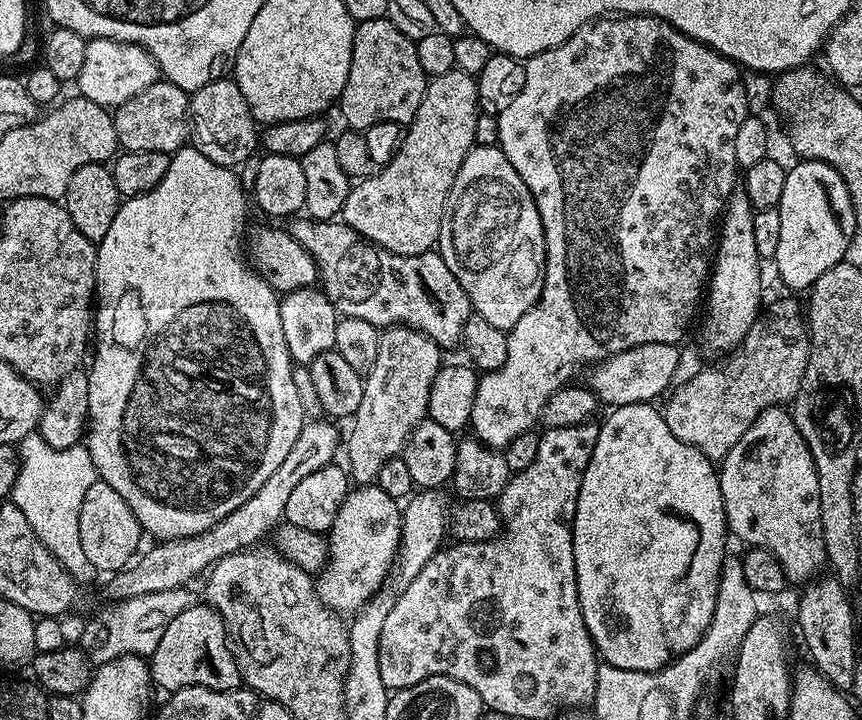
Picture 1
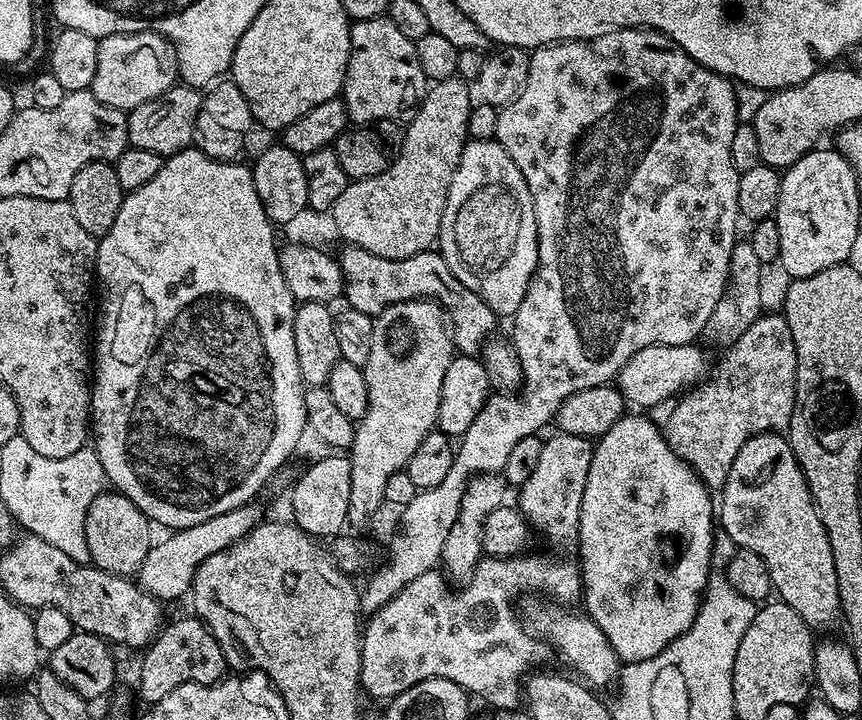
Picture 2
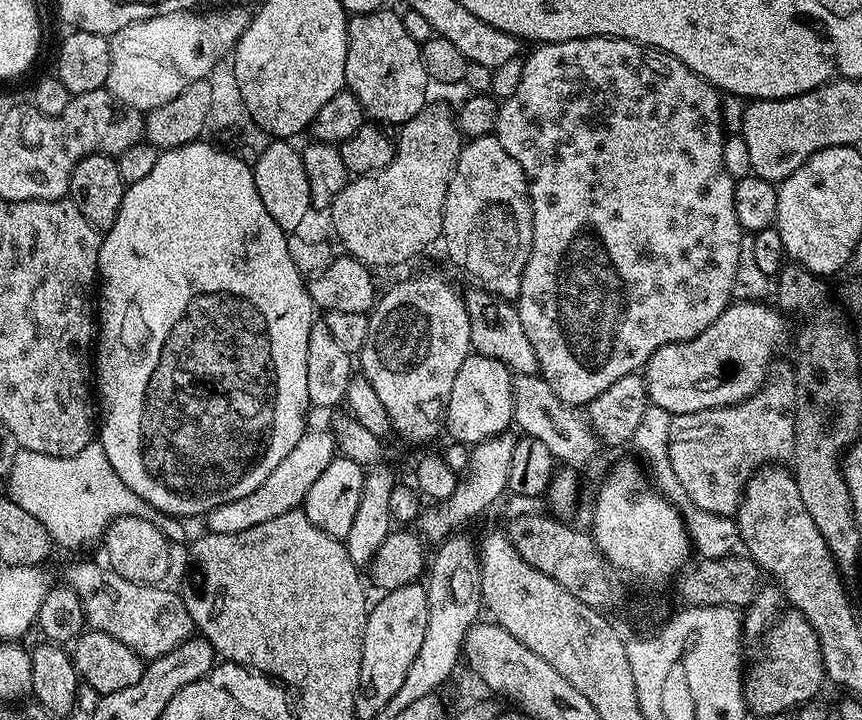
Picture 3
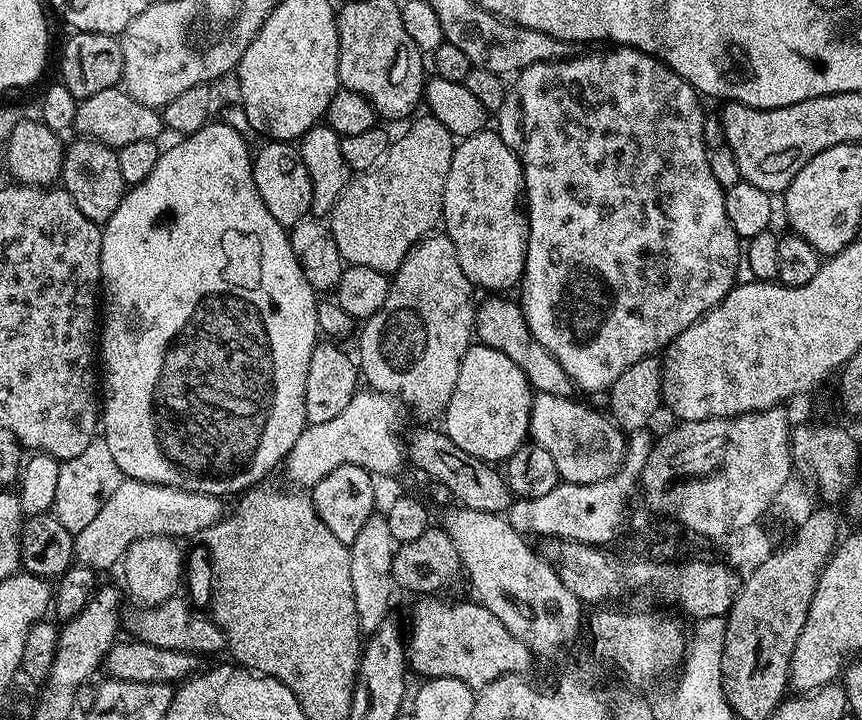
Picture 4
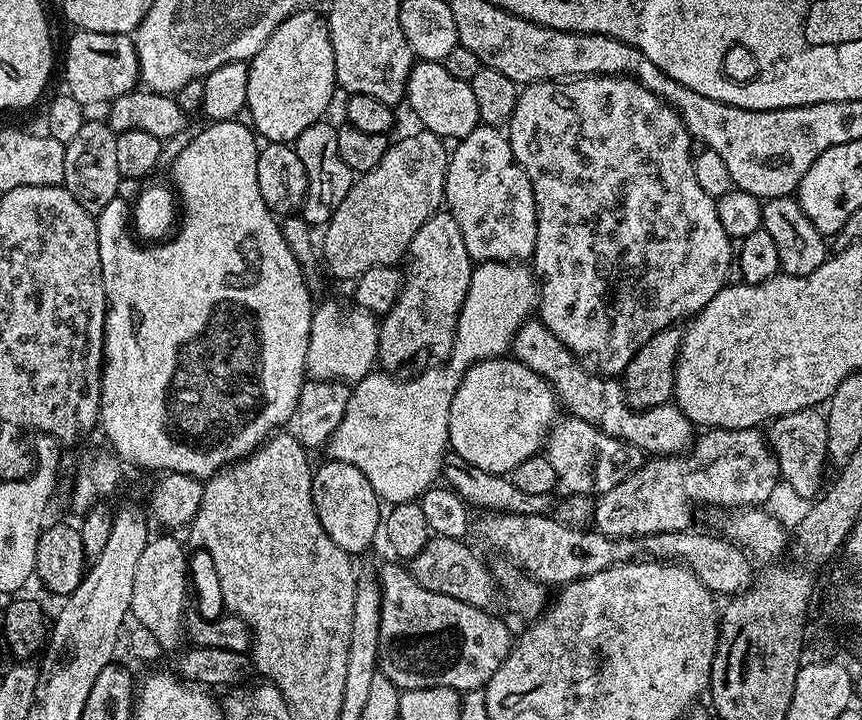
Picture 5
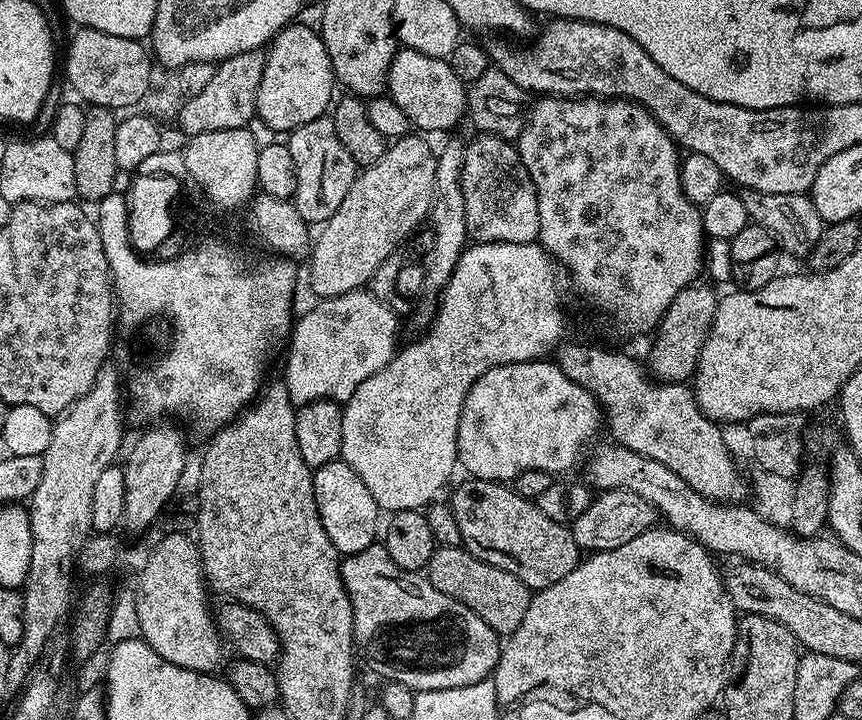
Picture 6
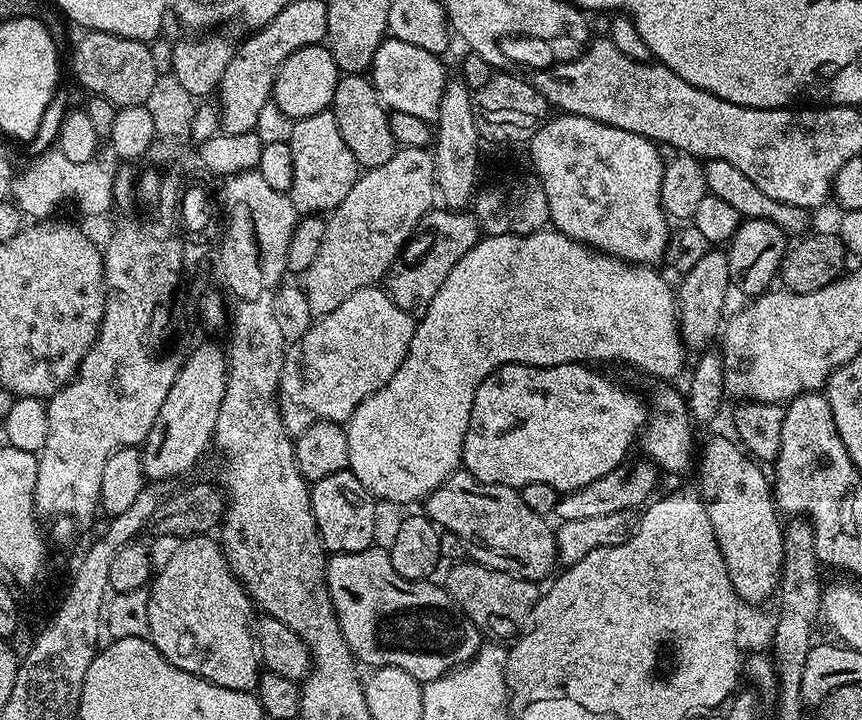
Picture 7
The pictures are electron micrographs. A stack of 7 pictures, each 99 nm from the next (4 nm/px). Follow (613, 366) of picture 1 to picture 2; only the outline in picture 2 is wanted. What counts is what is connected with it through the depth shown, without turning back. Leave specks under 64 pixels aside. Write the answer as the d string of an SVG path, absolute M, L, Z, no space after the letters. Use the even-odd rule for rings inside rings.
M695 343L683 344L682 346L659 344L658 346L646 346L646 350L638 350L638 354L634 354L634 358L630 358L630 362L626 362L626 366L622 366L618 377L618 387L625 401L629 405L637 404L640 407L637 409L647 410L655 403L665 401L671 396L679 397L689 386L701 383L709 375L710 360L708 364L703 350L696 347Z

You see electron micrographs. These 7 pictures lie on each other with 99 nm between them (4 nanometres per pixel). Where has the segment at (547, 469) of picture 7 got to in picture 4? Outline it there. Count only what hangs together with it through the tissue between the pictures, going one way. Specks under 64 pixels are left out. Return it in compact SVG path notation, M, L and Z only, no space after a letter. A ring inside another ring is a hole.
M479 342L468 345L458 370L458 383L450 402L442 414L442 431L454 442L454 446L474 454L474 458L489 462L507 462L514 450L529 439L528 423L534 393L526 374L502 354Z

